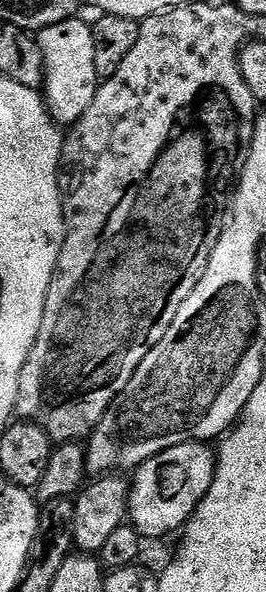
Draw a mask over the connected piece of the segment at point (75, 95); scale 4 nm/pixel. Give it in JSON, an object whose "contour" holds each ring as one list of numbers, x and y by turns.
{"contour":[[75,16,60,24,45,26,37,31,38,47,44,62,44,101,50,115,59,127,69,128,88,112,88,104,92,104,92,96,96,96,100,79,96,72,96,51,92,44,94,27,88,21,81,22]]}

